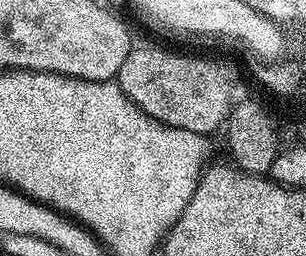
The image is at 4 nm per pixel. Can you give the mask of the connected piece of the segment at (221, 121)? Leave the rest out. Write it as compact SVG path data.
M139 46L128 51L126 60L122 60L122 68L116 73L115 81L119 82L122 92L126 92L142 112L164 126L215 135L215 130L227 123L234 105L231 68L212 58L175 54L160 46Z

